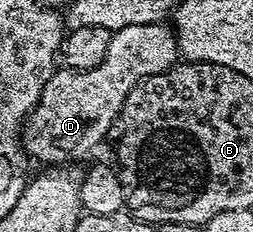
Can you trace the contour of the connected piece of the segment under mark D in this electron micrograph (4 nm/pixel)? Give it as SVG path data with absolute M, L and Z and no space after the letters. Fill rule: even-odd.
M150 22L133 24L112 33L105 60L97 68L74 71L56 69L55 75L45 84L41 100L32 108L21 131L23 153L28 159L47 162L48 167L63 168L83 158L102 138L111 132L111 124L119 114L125 96L137 88L141 80L170 70L180 61L179 46L170 25Z

